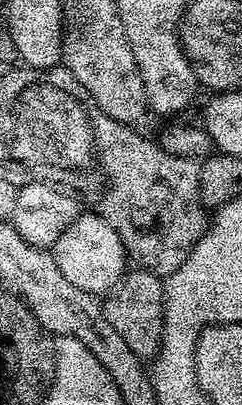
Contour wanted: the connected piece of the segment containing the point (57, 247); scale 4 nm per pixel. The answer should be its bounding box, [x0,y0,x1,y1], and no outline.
[50,217,125,292]

